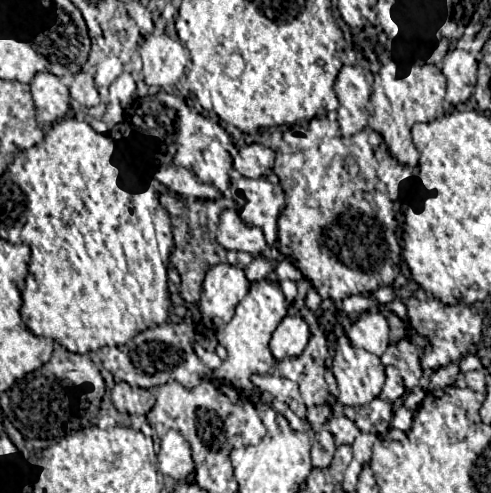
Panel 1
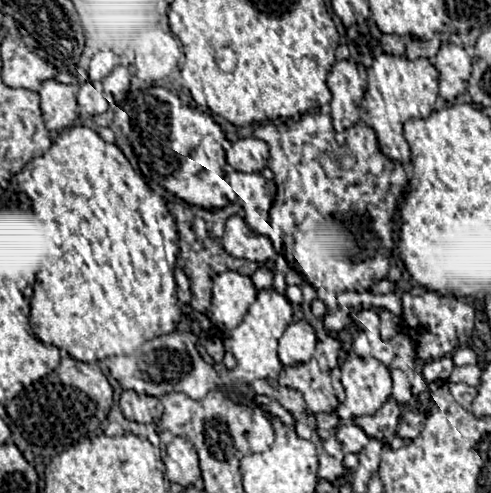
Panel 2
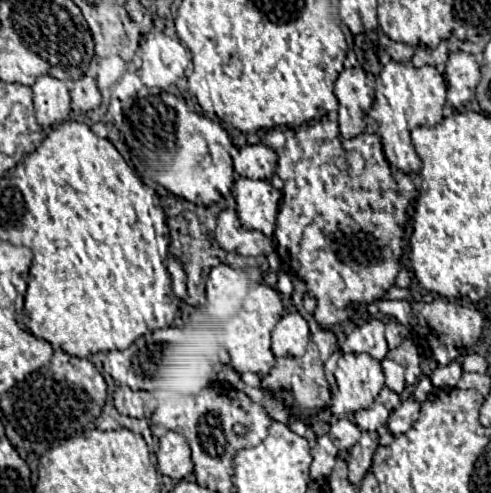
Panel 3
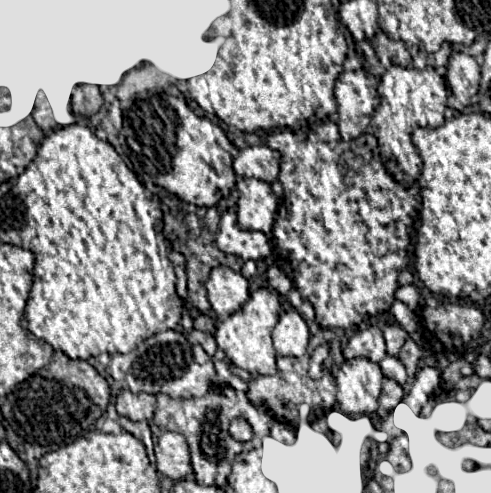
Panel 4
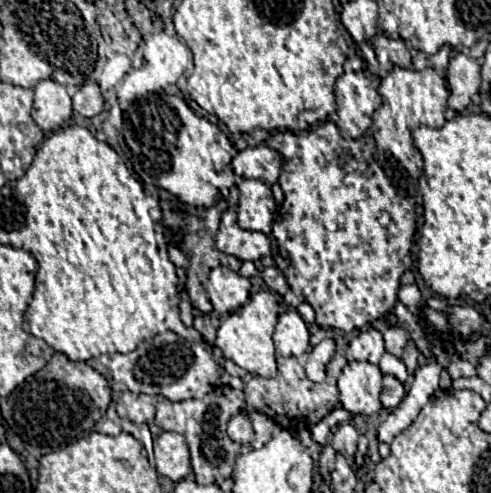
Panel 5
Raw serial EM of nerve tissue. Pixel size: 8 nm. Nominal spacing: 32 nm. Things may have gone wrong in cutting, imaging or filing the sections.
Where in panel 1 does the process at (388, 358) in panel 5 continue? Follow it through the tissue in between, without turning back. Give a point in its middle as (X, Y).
(393, 390)

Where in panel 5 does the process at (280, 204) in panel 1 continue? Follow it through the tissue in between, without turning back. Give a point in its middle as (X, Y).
(257, 208)

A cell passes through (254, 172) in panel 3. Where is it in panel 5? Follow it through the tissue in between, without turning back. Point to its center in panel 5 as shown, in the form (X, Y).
(266, 164)

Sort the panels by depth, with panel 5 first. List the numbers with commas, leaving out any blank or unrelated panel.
5, 4, 3, 2, 1

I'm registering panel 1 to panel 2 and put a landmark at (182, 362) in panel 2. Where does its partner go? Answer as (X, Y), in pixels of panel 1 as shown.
(175, 355)

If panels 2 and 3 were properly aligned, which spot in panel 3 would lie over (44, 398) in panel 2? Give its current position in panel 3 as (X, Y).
(37, 391)

